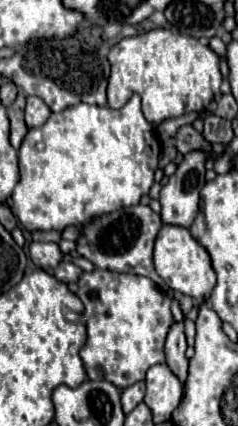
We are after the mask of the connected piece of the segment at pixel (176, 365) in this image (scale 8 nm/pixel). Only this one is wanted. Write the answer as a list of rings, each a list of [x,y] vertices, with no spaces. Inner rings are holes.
[[[174,324],[168,332],[166,338],[166,364],[168,368],[174,372],[174,376],[186,384],[186,376],[188,376],[188,358],[184,356],[186,352],[186,338],[184,338],[184,324]]]

